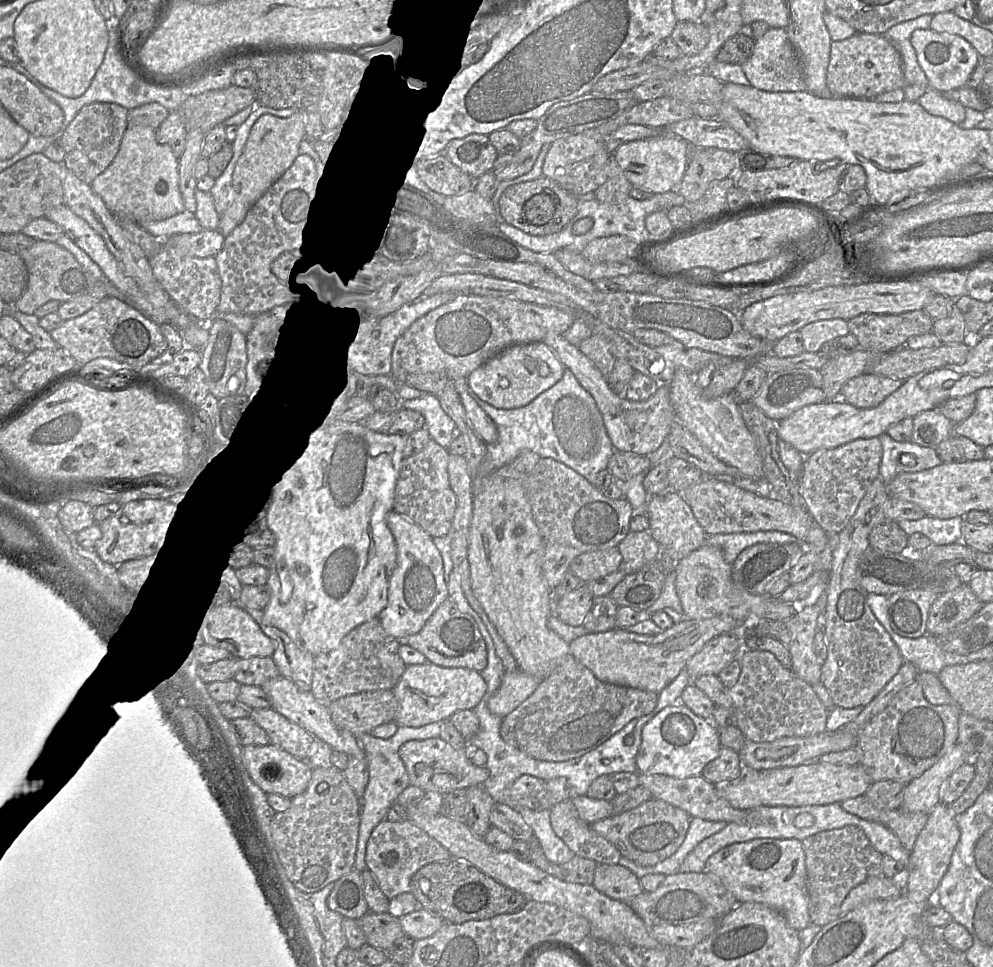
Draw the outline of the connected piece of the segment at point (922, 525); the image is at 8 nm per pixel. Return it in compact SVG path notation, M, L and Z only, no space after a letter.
M925 516L919 520L900 520L898 526L908 535L922 533L933 545L949 545L962 540L963 517L939 519Z

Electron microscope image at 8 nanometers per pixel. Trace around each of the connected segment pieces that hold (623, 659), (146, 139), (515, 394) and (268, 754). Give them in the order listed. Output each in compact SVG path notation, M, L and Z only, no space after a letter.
M730 616L686 619L656 635L641 635L616 627L606 632L587 633L576 638L569 643L570 655L601 682L659 694L709 640L731 632L741 622Z
M129 124L114 160L90 183L113 214L129 215L138 223L164 220L185 210L179 188L179 158L169 145L157 141L156 130L149 126Z
M543 342L510 346L475 369L468 377L469 388L484 402L497 409L515 409L528 405L561 380L565 366Z
M272 743L244 747L243 758L251 778L267 795L276 794L292 799L303 793L309 785L312 767L308 761L300 760Z

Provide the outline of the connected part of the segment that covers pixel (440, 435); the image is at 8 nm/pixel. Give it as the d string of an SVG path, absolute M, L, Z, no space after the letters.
M423 394L418 398L400 401L400 409L408 409L422 414L425 419L423 428L428 431L430 439L442 447L448 448L456 437L456 424L444 412L435 395Z

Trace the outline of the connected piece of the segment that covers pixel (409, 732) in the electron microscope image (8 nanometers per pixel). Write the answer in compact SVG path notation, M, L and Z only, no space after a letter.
M440 722L426 724L421 727L399 726L396 733L388 738L376 738L370 733L355 735L364 750L369 770L369 780L361 797L360 827L354 869L363 872L366 867L366 847L374 828L383 820L390 807L396 803L401 792L410 786L405 765L399 756L401 745L410 740L437 738L440 735Z

